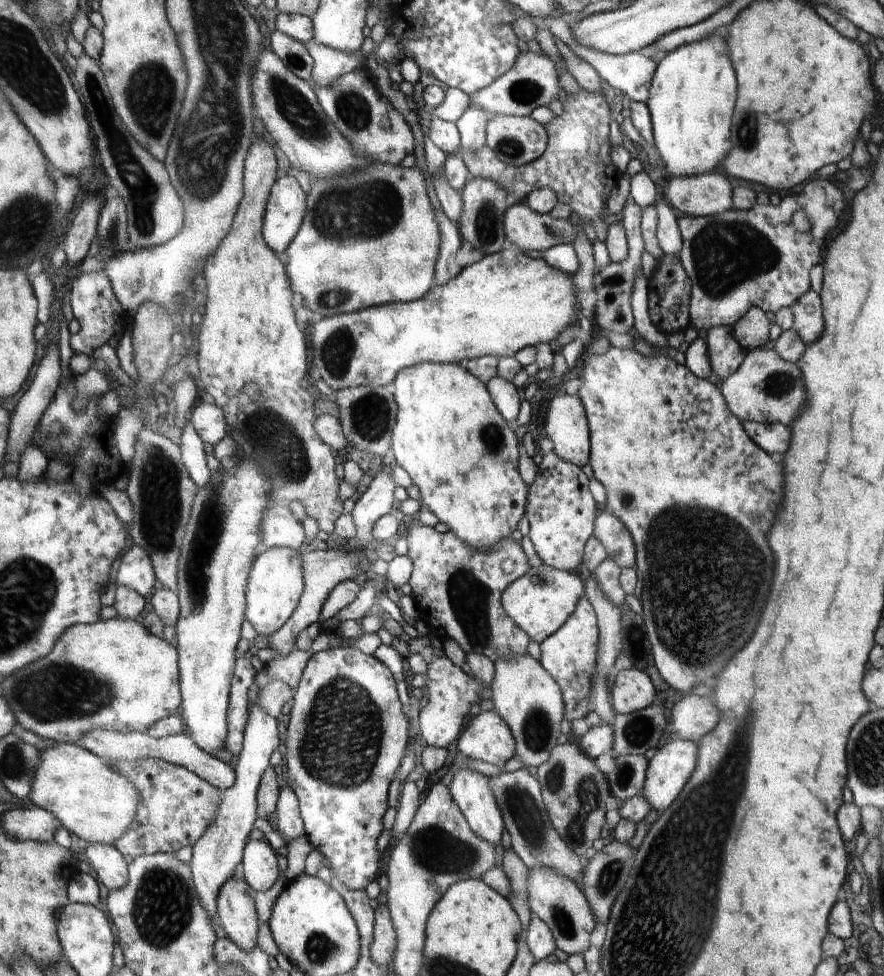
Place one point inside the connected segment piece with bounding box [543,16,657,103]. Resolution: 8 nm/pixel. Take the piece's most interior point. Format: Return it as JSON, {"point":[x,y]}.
{"point":[630,73]}

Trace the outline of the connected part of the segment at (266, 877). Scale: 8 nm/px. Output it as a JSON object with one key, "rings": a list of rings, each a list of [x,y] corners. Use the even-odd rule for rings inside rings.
{"rings":[[[250,840],[245,844],[241,858],[242,872],[253,891],[268,891],[278,880],[280,870],[276,860],[276,852],[266,842]]]}

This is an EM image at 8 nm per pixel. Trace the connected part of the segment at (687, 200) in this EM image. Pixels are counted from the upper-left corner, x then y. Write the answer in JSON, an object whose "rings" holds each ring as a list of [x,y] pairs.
{"rings":[[[719,173],[673,178],[667,198],[679,215],[704,217],[733,208],[732,184]]]}

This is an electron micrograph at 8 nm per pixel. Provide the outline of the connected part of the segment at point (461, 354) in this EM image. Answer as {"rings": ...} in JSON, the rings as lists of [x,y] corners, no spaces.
{"rings":[[[522,250],[498,251],[484,255],[482,260],[462,268],[446,285],[434,285],[426,296],[410,302],[384,304],[362,312],[342,313],[324,317],[312,324],[312,363],[320,378],[340,391],[370,385],[392,386],[400,368],[420,363],[457,363],[484,355],[514,357],[526,347],[554,344],[578,320],[578,298],[574,292],[574,276],[552,268],[544,259],[530,258]]]}

